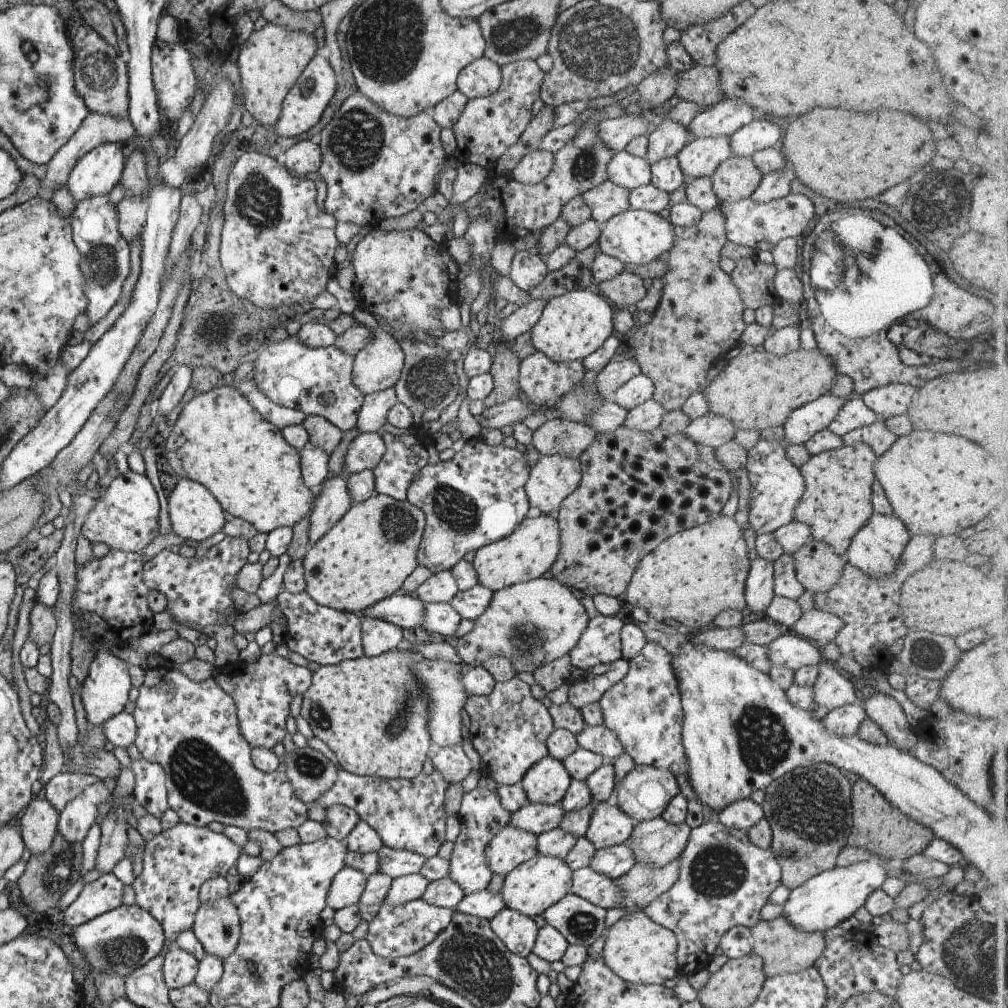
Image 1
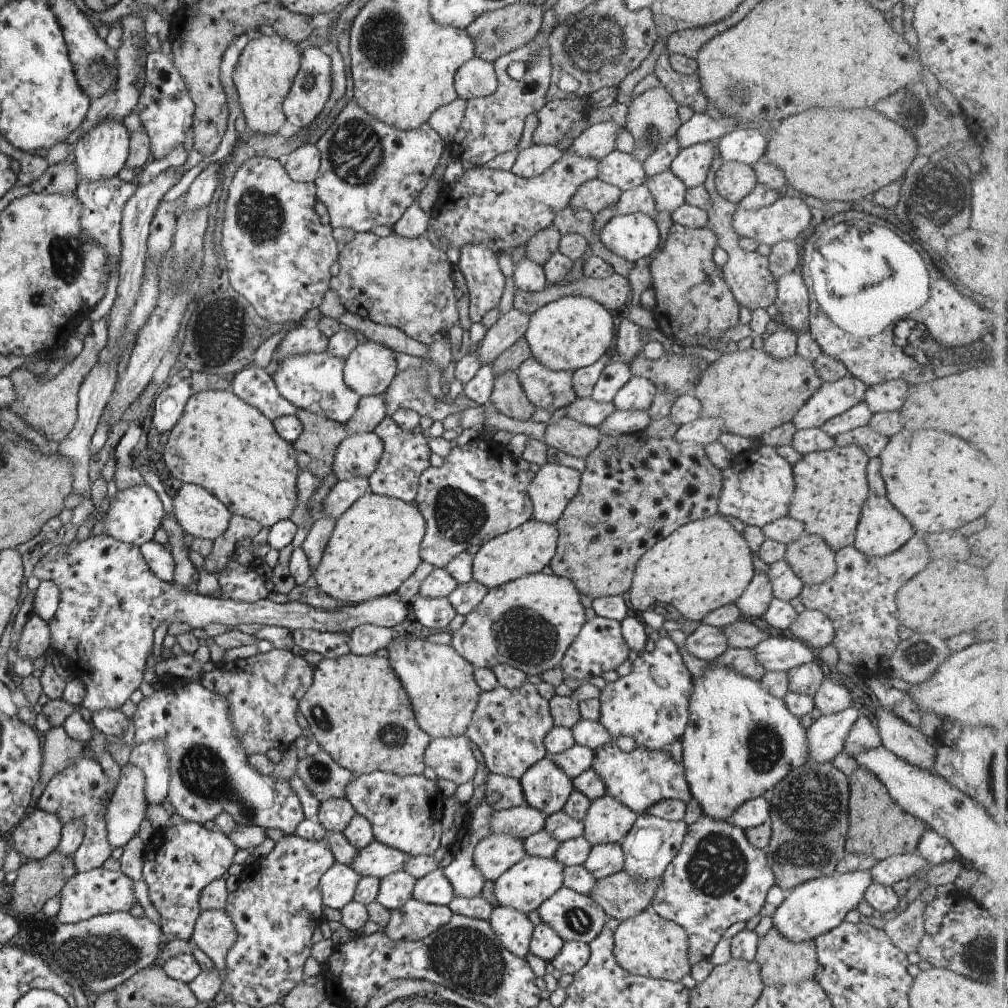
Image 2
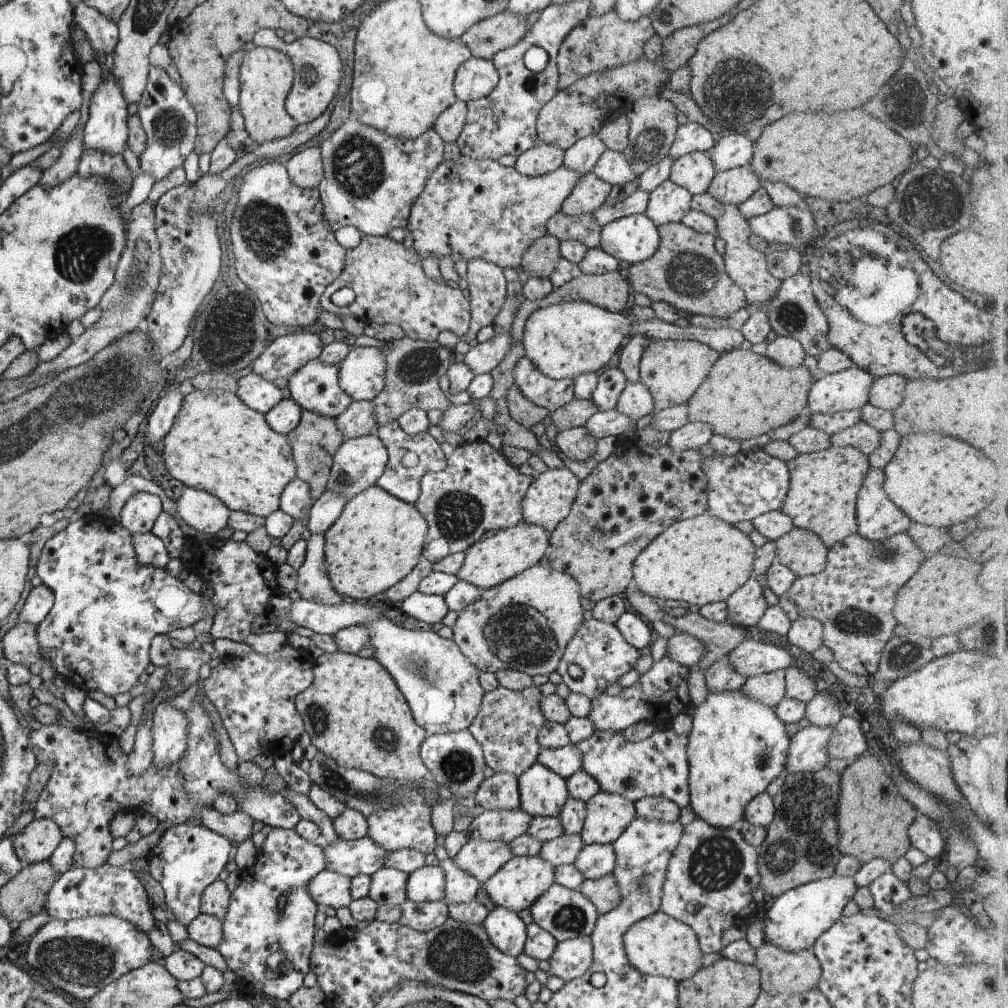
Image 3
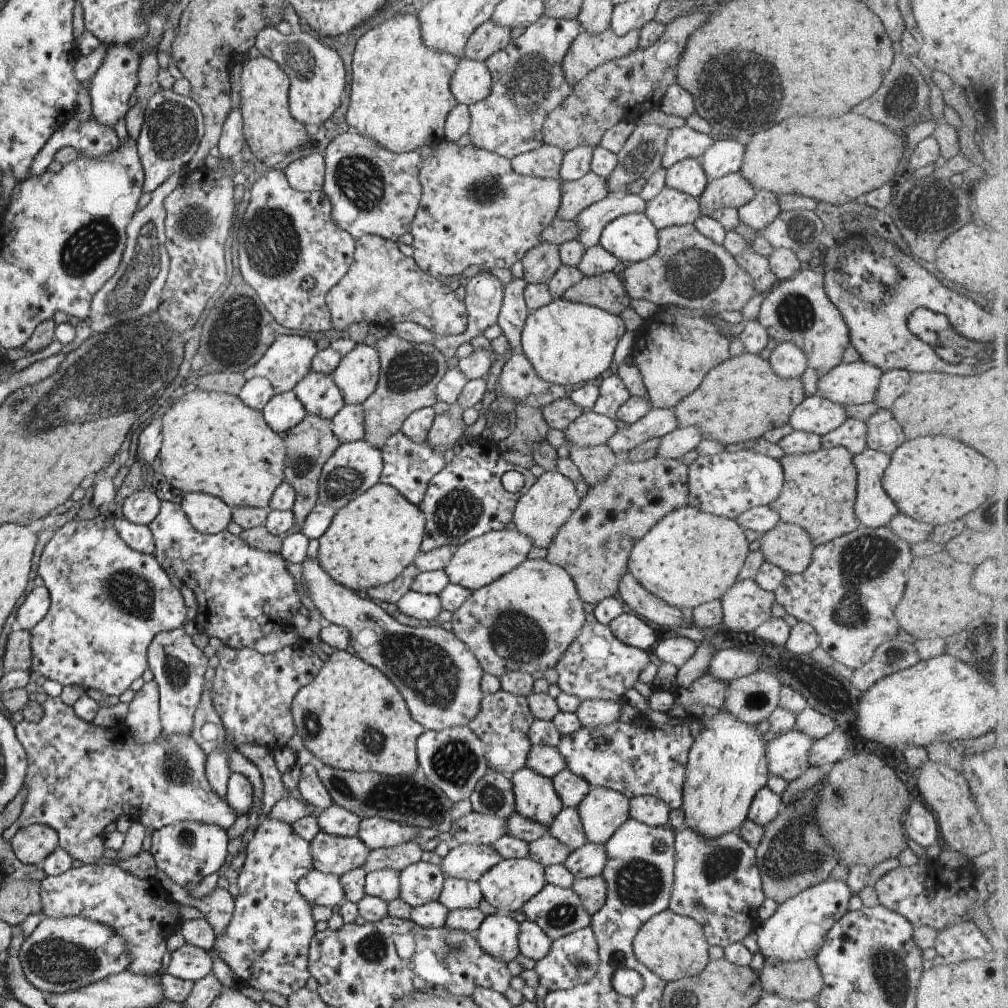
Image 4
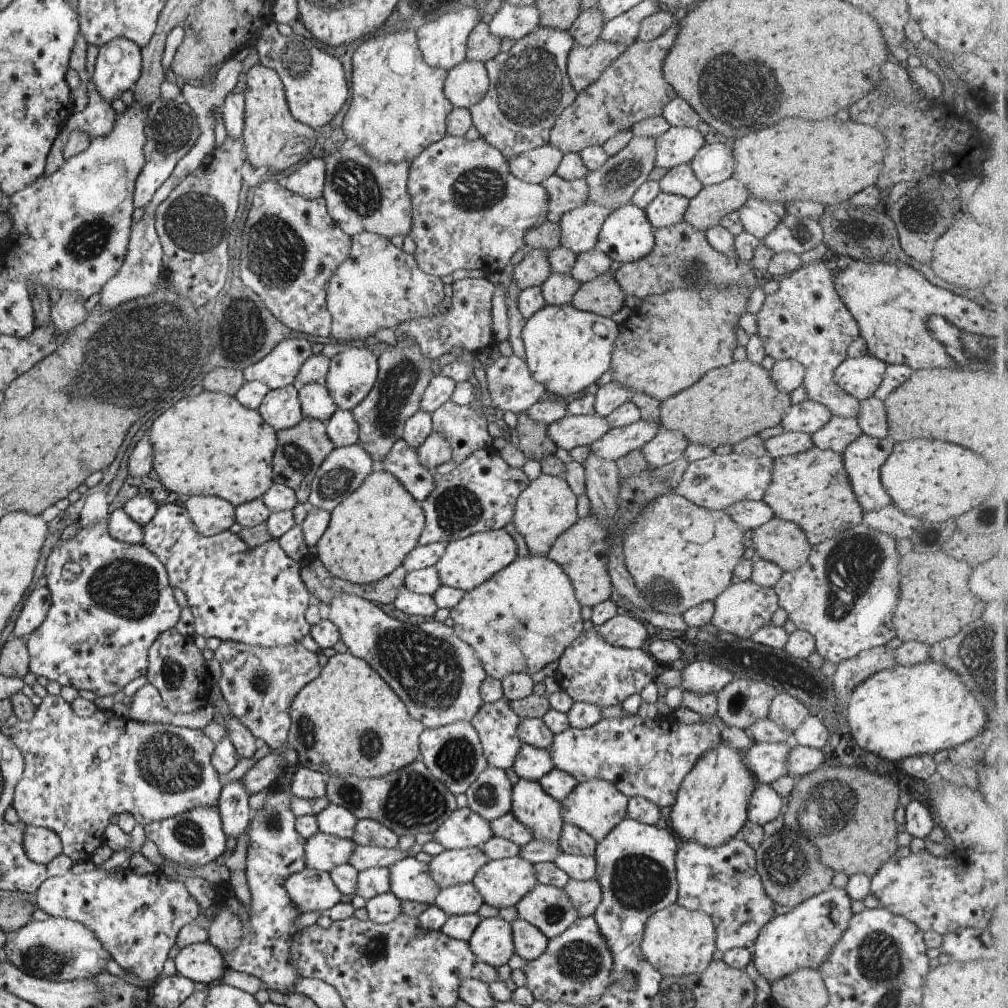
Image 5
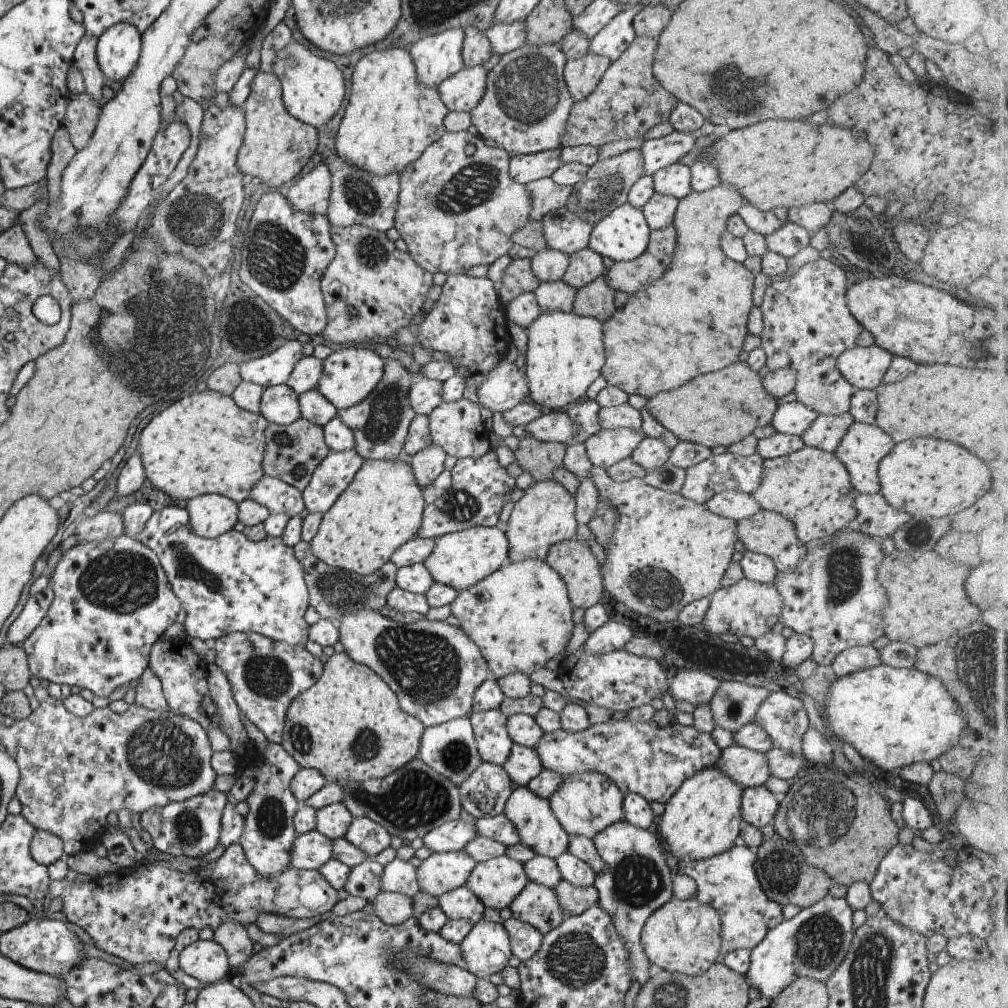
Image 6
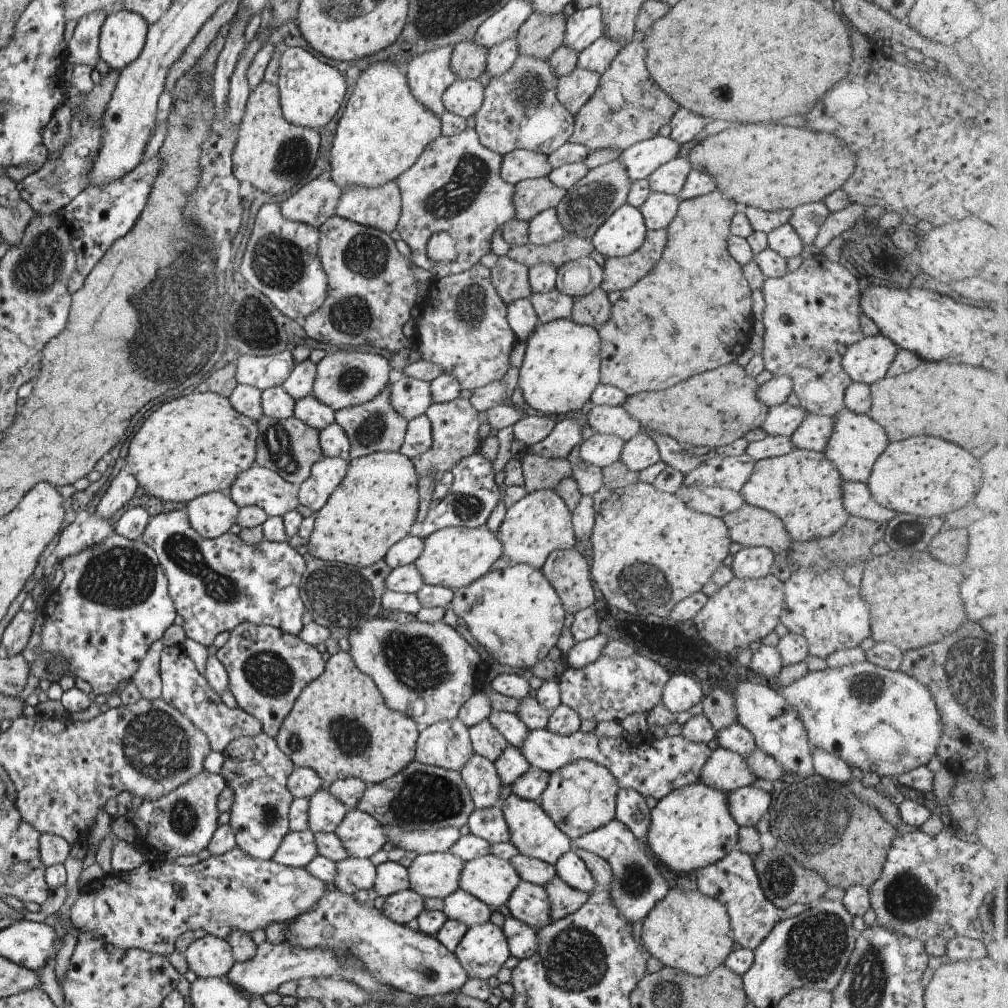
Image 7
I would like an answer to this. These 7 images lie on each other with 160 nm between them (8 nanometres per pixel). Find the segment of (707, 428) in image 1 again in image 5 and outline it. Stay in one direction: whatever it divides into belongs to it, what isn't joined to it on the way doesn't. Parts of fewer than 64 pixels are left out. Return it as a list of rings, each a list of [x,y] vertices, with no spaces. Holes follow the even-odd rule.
[[[664,430],[658,432],[650,442],[647,442],[641,448],[641,453],[646,459],[648,467],[653,470],[681,459],[688,444],[683,432]]]

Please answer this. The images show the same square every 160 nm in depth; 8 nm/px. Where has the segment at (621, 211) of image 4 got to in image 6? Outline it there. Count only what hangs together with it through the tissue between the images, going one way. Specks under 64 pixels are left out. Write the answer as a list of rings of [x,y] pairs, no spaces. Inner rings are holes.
[[[566,207],[545,214],[540,222],[547,248],[567,255],[588,247],[594,226],[568,211]]]

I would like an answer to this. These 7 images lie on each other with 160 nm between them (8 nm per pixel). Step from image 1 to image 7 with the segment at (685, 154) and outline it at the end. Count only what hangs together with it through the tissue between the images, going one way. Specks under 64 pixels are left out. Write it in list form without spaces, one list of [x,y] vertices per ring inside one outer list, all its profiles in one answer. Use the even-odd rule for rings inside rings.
[[[673,158],[647,176],[650,192],[679,196],[691,169],[688,158]]]

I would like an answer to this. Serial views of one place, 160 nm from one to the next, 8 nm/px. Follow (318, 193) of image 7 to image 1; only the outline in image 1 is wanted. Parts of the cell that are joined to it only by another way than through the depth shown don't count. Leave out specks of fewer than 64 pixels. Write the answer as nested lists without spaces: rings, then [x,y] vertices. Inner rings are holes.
[[[316,139],[298,142],[284,152],[285,168],[297,176],[317,172],[321,166],[321,149]]]

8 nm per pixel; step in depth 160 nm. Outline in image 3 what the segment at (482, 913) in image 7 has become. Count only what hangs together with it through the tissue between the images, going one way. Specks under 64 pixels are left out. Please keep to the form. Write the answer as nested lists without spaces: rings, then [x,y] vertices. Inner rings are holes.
[[[450,857],[441,862],[445,872],[445,902],[459,905],[472,902],[482,886],[471,874],[460,870]]]

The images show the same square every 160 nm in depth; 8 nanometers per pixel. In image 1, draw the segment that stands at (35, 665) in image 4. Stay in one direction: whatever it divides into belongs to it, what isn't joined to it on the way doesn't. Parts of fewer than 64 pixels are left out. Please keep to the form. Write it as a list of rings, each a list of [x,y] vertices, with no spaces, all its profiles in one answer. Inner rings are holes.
[[[110,550],[102,558],[92,558],[84,566],[76,568],[76,590],[72,602],[73,625],[86,626],[84,638],[92,647],[93,661],[90,673],[82,684],[82,702],[86,710],[88,723],[103,725],[110,718],[117,717],[124,711],[128,702],[130,684],[130,644],[139,644],[140,636],[152,622],[152,612],[148,606],[150,588],[144,582],[144,564],[140,553],[124,550]],[[399,591],[369,606],[361,616],[388,621],[401,629],[415,628],[423,624],[425,603],[418,597]],[[116,646],[121,651],[118,660],[112,656],[110,648]]]

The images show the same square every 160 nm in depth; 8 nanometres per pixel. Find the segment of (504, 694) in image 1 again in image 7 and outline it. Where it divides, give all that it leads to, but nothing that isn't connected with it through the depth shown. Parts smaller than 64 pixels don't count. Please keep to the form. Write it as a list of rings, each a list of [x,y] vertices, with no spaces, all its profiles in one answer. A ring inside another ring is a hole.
[[[487,719],[469,726],[469,738],[474,753],[492,762],[496,761],[510,746],[504,736]]]

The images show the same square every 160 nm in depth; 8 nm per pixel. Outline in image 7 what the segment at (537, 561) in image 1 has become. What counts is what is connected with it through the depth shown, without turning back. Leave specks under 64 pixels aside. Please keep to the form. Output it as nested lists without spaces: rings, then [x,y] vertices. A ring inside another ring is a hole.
[[[486,526],[479,528],[447,527],[426,537],[415,566],[425,585],[439,585],[455,592],[469,586],[491,571],[502,555],[502,544],[496,533]]]

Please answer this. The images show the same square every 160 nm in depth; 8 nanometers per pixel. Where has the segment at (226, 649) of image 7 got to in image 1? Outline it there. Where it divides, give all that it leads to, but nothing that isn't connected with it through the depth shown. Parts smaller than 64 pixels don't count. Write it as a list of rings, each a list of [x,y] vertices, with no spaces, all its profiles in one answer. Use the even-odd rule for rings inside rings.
[[[276,651],[261,654],[252,664],[236,663],[217,669],[214,680],[219,688],[234,700],[238,726],[243,738],[251,748],[272,749],[283,742],[290,724],[290,703],[294,696],[306,693],[312,683],[312,674],[306,666],[296,666],[289,659],[282,658]]]

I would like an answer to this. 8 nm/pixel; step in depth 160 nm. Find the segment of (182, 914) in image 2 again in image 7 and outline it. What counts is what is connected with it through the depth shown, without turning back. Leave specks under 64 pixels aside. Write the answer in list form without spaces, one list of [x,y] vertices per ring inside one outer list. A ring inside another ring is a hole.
[[[204,769],[168,794],[156,800],[143,800],[137,814],[130,818],[141,833],[140,844],[156,851],[162,859],[172,862],[178,856],[200,854],[210,844],[217,829],[220,814],[218,797],[226,787],[226,781],[220,773],[211,773]]]

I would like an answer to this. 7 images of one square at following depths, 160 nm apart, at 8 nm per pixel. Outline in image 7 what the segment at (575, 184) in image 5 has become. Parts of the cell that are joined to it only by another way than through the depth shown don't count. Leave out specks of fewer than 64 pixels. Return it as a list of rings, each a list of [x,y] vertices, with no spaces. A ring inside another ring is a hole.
[[[548,177],[517,182],[513,194],[515,218],[529,221],[543,210],[555,209],[566,195],[567,190],[556,186]]]

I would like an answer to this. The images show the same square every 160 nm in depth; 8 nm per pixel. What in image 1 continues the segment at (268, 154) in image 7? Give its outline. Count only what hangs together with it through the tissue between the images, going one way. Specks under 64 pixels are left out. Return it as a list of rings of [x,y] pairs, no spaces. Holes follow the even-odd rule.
[[[268,23],[240,46],[238,68],[244,88],[244,107],[262,126],[271,129],[280,118],[281,107],[288,90],[296,83],[298,76],[306,69],[318,50],[314,34],[300,30],[287,30],[282,26]]]

